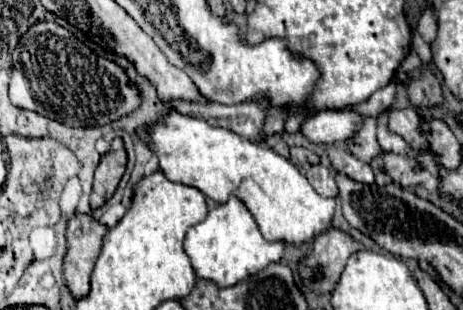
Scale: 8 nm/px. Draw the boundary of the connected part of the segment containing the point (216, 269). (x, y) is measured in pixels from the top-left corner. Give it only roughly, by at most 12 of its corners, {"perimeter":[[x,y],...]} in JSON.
{"perimeter":[[235,195],[189,227],[197,277],[231,287],[281,261]]}

